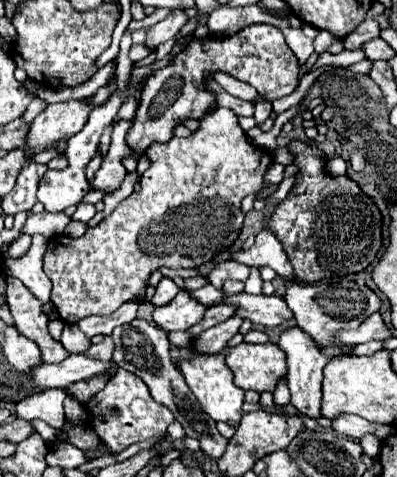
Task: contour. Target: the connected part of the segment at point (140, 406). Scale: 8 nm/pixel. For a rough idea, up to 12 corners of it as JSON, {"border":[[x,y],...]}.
{"border":[[118,368],[86,404],[112,452],[174,422],[136,374]]}

